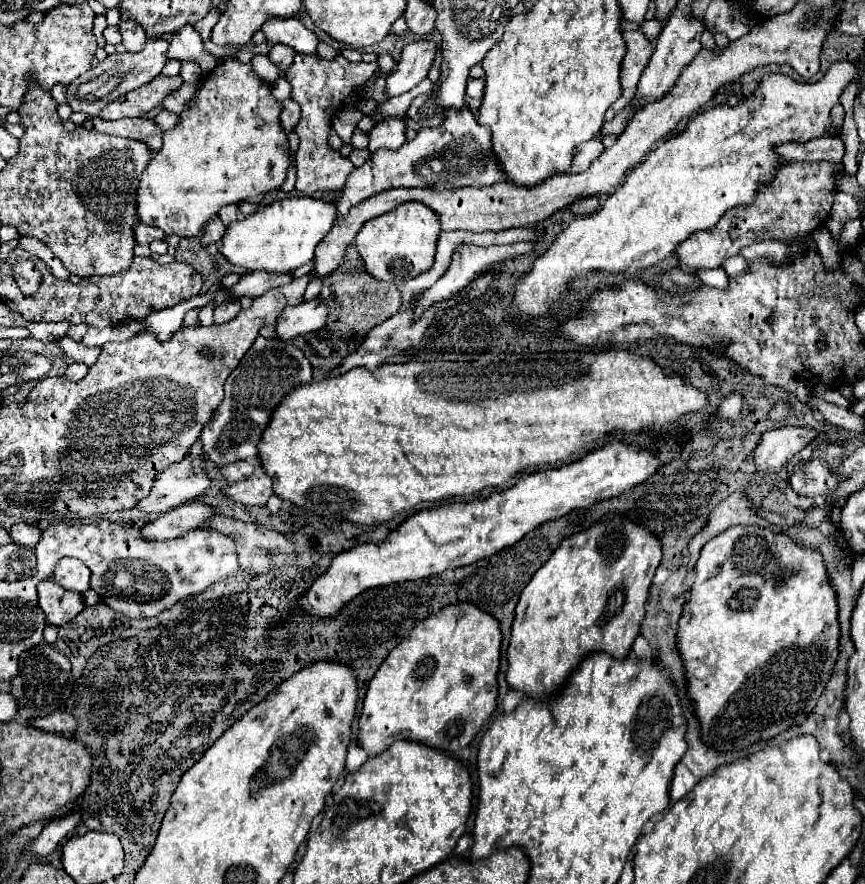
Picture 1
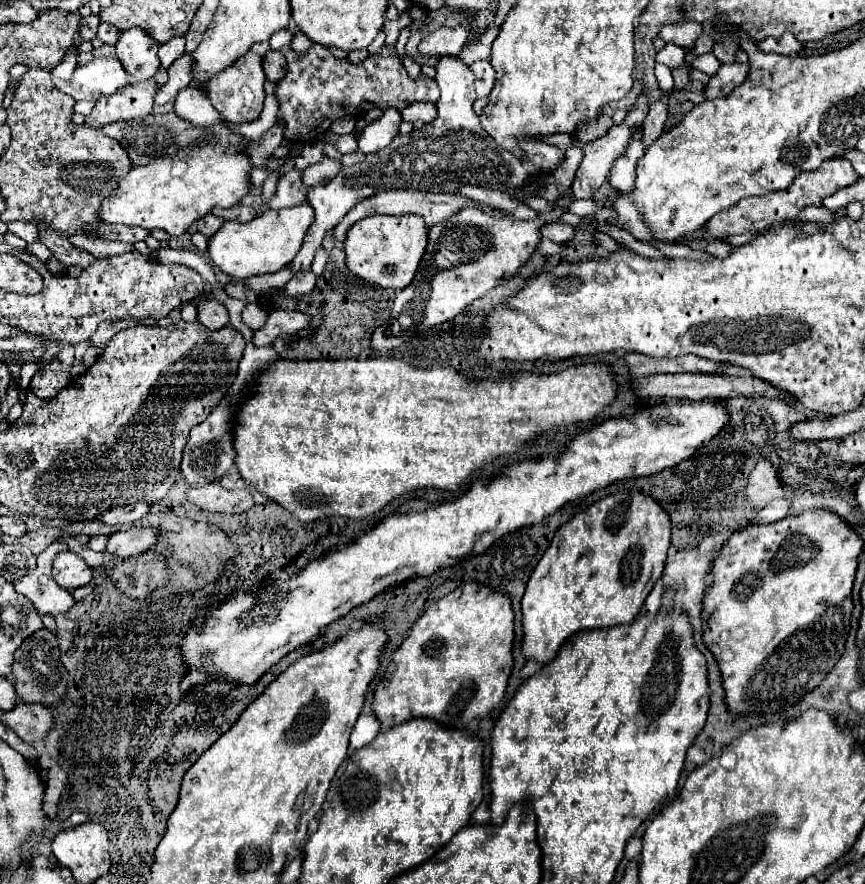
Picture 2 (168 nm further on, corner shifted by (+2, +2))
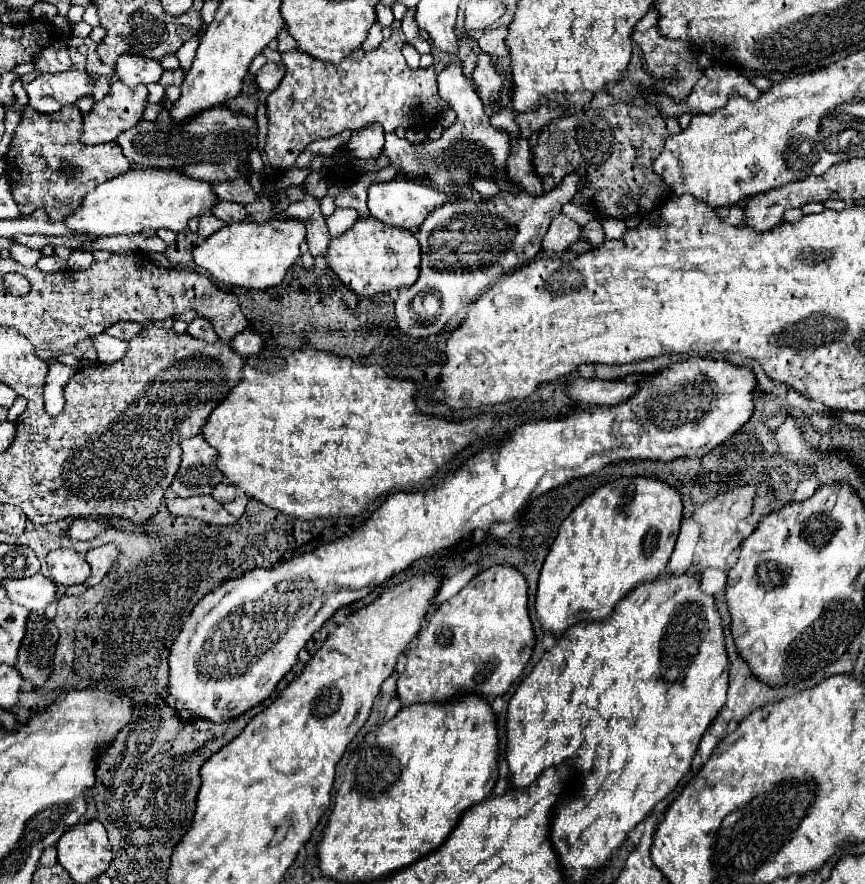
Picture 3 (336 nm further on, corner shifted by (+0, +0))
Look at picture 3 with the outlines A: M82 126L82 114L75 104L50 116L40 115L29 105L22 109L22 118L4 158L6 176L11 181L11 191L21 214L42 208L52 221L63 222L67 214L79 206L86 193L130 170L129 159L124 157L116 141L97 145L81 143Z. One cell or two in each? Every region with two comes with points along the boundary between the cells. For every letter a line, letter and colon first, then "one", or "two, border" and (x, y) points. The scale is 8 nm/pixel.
A: one

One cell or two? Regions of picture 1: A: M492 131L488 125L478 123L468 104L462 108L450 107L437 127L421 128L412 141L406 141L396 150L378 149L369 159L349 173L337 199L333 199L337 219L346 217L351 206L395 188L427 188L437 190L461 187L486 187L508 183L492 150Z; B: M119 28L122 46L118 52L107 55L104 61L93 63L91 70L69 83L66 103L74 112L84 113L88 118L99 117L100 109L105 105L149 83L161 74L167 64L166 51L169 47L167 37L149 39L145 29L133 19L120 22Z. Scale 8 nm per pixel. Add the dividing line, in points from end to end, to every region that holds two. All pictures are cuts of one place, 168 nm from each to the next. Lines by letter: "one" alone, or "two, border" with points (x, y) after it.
A: one
B: two, border (148, 38), (140, 51), (129, 52), (120, 48)

